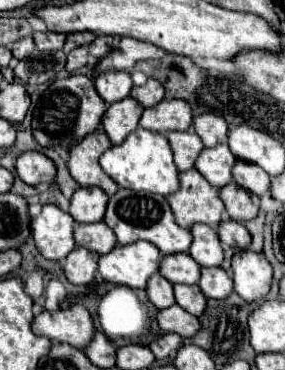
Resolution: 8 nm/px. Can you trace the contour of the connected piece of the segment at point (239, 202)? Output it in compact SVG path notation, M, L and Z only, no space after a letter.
M229 182L227 186L223 186L219 190L219 196L225 204L229 218L233 218L237 222L245 222L245 220L251 220L257 216L257 210L259 210L257 198L251 192L237 186L235 182Z

